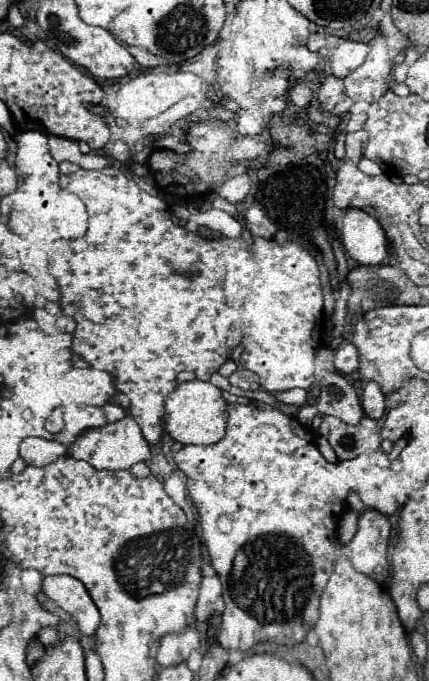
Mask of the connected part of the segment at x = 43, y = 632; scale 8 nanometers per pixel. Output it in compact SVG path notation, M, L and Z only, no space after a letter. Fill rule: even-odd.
M46 627L46 628L42 628L39 631L38 639L41 644L43 644L45 647L47 647L47 645L51 645L51 643L57 643L57 641L59 641L60 637L55 628Z

